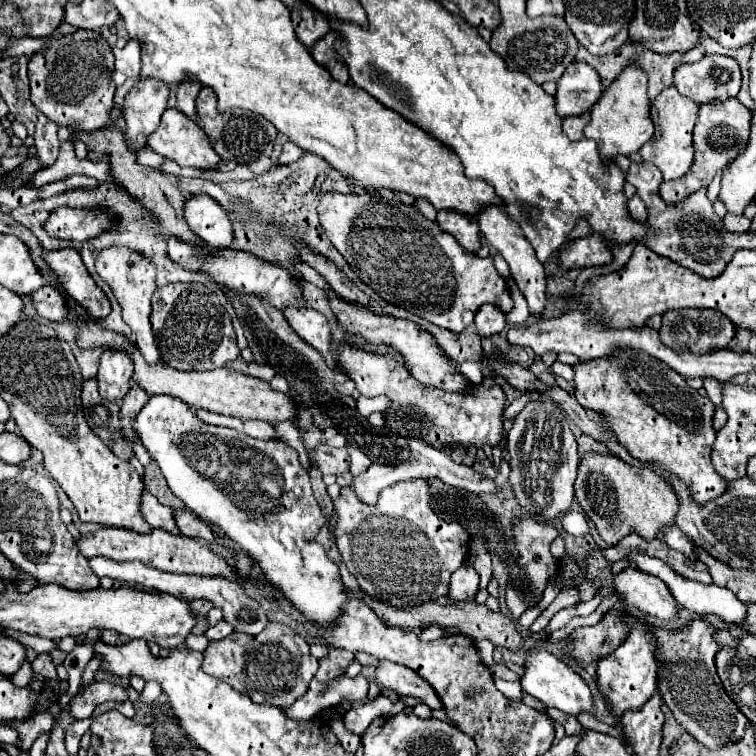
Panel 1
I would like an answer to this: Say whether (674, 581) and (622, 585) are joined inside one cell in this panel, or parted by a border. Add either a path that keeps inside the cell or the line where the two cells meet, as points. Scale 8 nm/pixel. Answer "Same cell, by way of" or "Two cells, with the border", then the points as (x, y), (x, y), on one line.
Two cells, with the border (640, 569), (663, 581), (678, 603), (678, 606)

